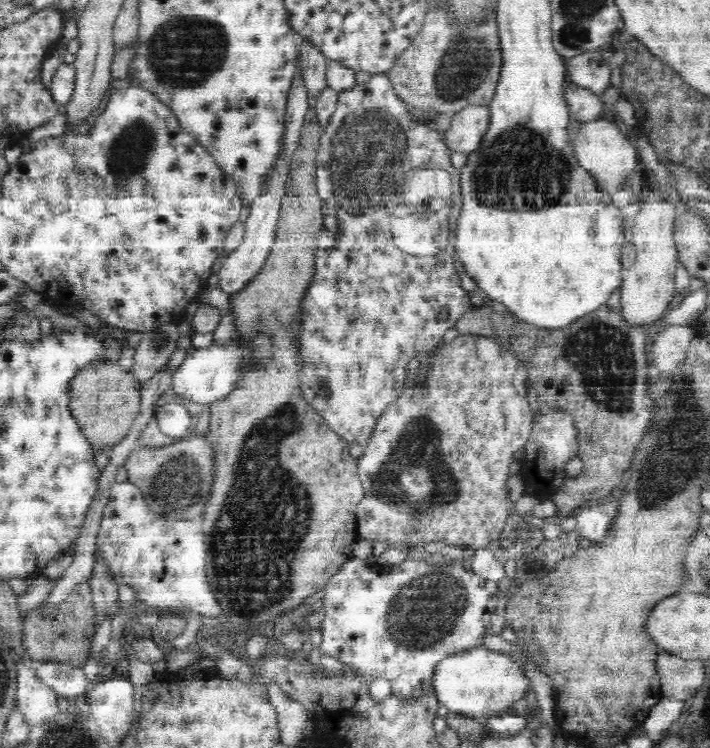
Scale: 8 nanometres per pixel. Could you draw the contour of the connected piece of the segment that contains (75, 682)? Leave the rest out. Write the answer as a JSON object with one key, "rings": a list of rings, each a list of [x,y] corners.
{"rings":[[[41,662],[36,670],[37,678],[46,682],[58,697],[71,700],[81,695],[86,696],[90,690],[91,684],[80,667],[68,663]]]}

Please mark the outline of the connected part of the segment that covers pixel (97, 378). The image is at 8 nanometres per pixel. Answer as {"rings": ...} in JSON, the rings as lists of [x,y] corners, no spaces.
{"rings":[[[92,359],[78,368],[68,386],[70,410],[95,448],[118,444],[129,433],[143,402],[141,382],[132,370],[124,370],[118,361]]]}

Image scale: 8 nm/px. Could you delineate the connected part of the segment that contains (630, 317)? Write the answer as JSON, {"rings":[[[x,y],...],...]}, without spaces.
{"rings":[[[650,191],[642,194],[641,203],[632,228],[637,255],[633,266],[624,271],[619,288],[620,320],[634,330],[646,329],[658,322],[667,314],[674,296],[678,295],[675,275],[679,252],[673,240],[673,222],[679,207],[673,202],[660,201],[658,194]]]}

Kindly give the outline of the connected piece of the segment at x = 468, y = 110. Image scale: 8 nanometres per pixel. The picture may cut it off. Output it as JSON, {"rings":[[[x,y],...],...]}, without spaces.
{"rings":[[[468,105],[462,110],[451,114],[451,127],[445,131],[444,140],[456,152],[471,153],[482,144],[484,135],[491,121],[491,108],[489,105]]]}

